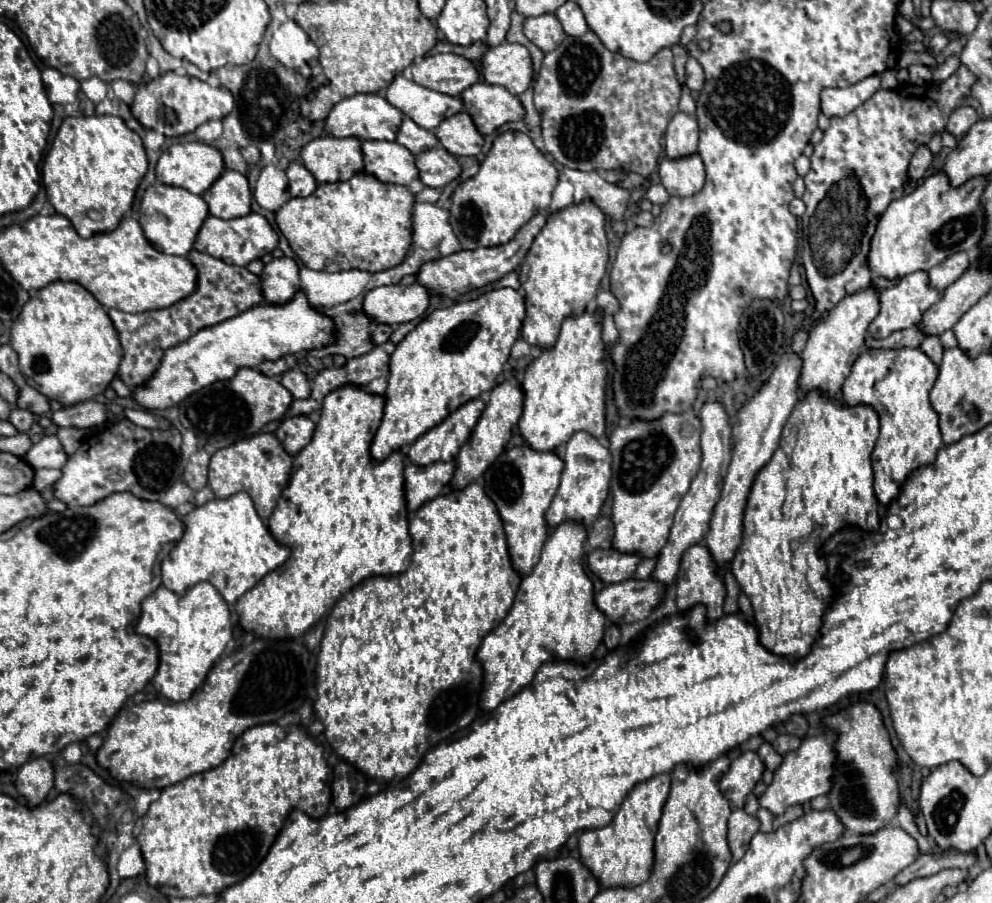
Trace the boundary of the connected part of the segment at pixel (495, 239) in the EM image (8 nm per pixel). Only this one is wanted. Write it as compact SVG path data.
M506 131L494 139L480 171L454 189L450 225L464 249L504 245L536 213L550 207L556 183L556 167L534 147L532 139L520 131Z

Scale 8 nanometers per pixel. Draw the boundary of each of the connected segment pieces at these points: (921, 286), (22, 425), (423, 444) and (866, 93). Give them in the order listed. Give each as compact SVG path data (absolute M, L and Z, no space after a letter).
M926 271L910 273L910 275L902 277L894 287L880 291L880 295L878 295L880 313L878 313L876 319L870 323L868 333L870 333L874 339L884 339L884 337L888 337L888 335L894 333L894 331L908 329L910 325L918 323L918 321L922 319L922 313L924 313L926 309L930 309L934 303L938 303L940 297L942 297L942 293L928 285L928 273L926 273Z
M12 409L12 413L10 413L10 423L18 429L18 431L28 431L30 427L32 427L32 423L34 423L34 415L30 413L30 411L26 411L26 409Z
M472 399L450 413L440 425L418 437L410 445L410 461L414 465L432 465L436 461L454 461L460 447L468 441L474 425L484 411L482 399Z
M870 75L860 83L844 89L824 89L822 91L822 113L826 117L844 117L862 105L880 89L880 75Z

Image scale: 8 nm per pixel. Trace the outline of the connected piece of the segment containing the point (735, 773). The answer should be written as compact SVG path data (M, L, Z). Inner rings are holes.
M746 751L740 757L736 757L728 769L728 773L720 779L720 791L722 795L734 805L744 807L748 793L756 787L756 783L762 779L764 763L754 751Z

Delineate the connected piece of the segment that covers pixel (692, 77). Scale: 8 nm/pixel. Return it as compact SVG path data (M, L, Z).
M688 57L688 63L686 63L686 85L692 91L700 91L704 85L704 71L694 57Z

